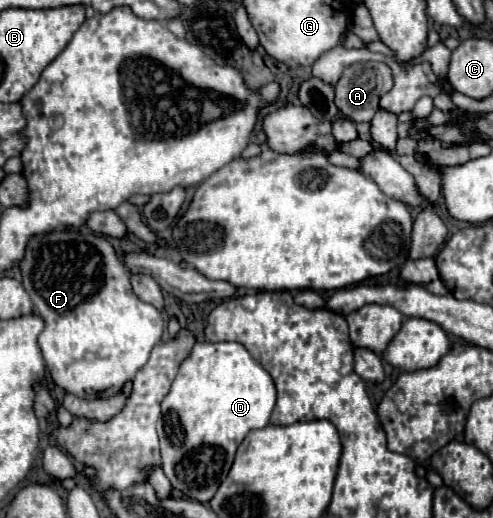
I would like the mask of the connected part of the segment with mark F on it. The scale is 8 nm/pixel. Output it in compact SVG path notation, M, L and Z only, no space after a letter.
M88 227L36 235L28 241L20 269L24 289L34 303L34 313L46 321L46 329L40 333L38 345L52 381L66 393L88 401L118 395L122 387L148 363L152 349L162 341L164 319L156 307L142 303L132 293L130 271L116 257L116 251L106 237L94 235Z

